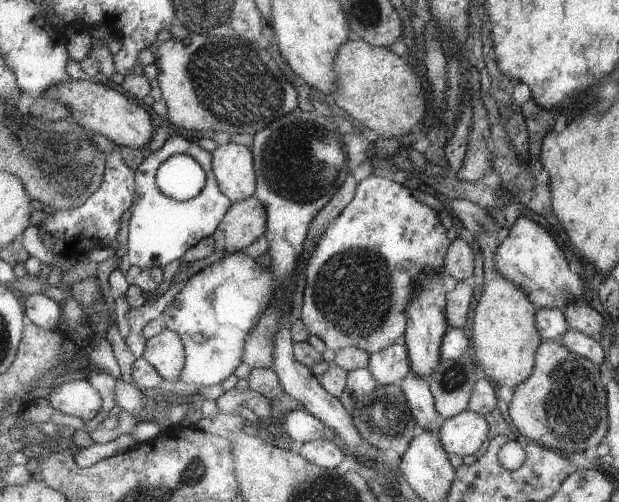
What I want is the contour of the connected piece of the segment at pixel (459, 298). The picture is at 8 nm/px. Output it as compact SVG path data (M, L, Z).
M459 281L447 294L447 319L450 327L466 326L472 301L474 300L474 285L471 281Z

